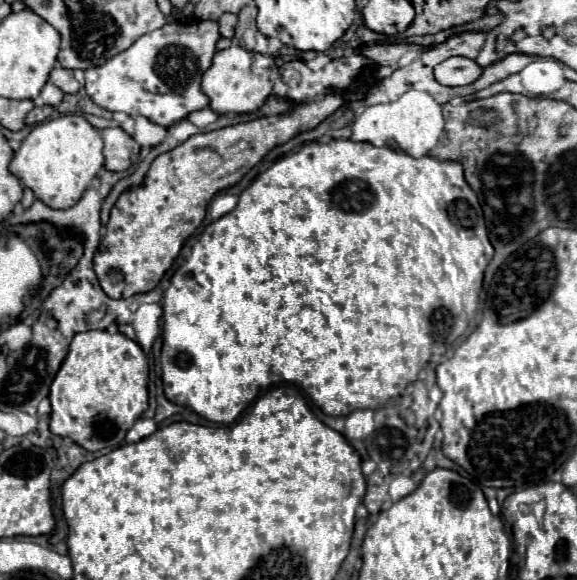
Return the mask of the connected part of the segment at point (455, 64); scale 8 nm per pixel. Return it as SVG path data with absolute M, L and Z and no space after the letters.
M451 57L435 67L435 79L441 85L449 85L449 87L469 85L479 75L481 75L481 67L467 57Z

